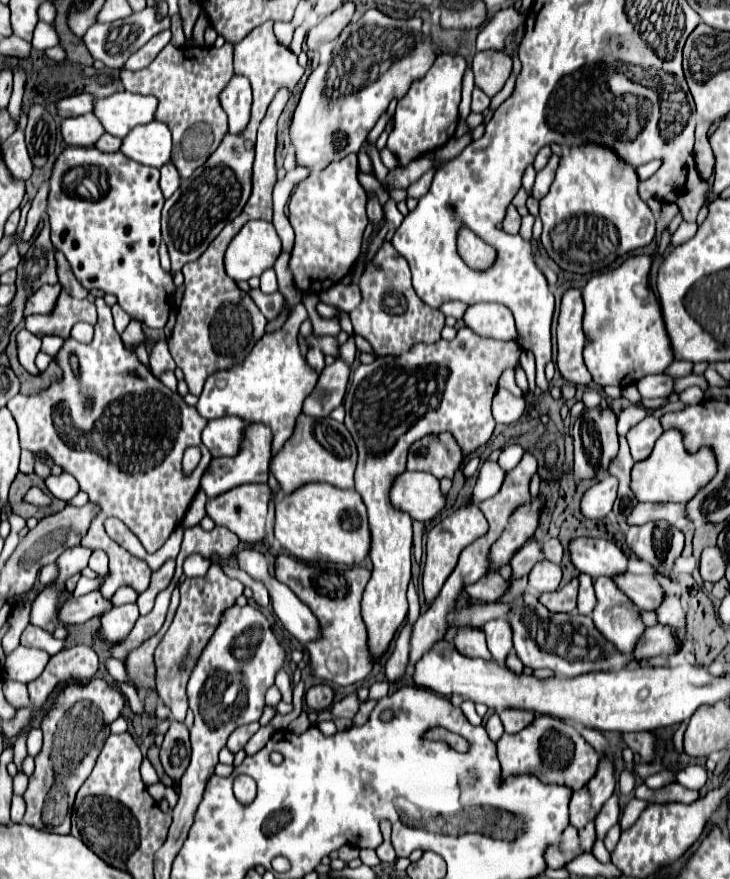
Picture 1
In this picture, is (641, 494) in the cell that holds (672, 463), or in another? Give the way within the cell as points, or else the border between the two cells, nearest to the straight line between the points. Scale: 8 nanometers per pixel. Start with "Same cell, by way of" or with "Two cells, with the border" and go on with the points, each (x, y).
Same cell, by way of (655, 484)

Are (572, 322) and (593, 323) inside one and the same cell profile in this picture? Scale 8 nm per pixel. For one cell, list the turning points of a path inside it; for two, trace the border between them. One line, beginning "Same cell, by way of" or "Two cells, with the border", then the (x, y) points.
Two cells, with the border (581, 291), (585, 306), (583, 329), (588, 340), (584, 347), (583, 358), (593, 381)

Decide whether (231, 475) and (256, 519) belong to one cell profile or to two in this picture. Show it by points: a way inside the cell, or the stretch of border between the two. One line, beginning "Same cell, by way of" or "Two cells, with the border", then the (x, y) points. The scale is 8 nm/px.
Two cells, with the border (209, 499), (217, 498), (220, 494), (224, 494), (224, 492), (228, 492), (228, 490), (232, 490), (232, 488), (242, 484), (266, 483)

